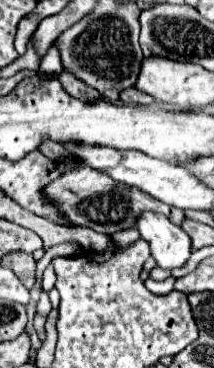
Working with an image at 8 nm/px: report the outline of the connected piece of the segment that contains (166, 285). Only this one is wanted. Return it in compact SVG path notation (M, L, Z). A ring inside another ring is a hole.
M168 277L164 281L152 281L152 279L146 279L146 287L154 293L154 295L166 295L172 291L174 287L174 277Z

